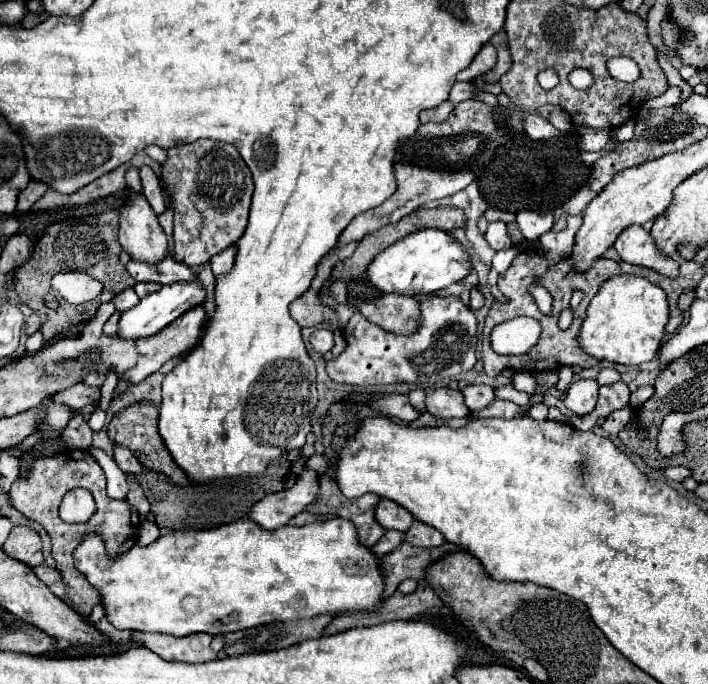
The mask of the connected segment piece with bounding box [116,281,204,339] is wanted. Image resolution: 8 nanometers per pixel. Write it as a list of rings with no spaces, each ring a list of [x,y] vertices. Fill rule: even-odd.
[[[200,281],[166,285],[166,287],[158,289],[156,293],[144,297],[136,307],[132,307],[128,311],[122,311],[120,321],[118,321],[116,337],[120,337],[120,339],[146,339],[150,335],[156,335],[166,325],[170,325],[174,319],[178,319],[184,311],[188,311],[188,309],[192,309],[200,303],[204,303],[204,289],[202,289]]]

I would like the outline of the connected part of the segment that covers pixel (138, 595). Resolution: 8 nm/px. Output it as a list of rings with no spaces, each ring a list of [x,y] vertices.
[[[240,519],[216,529],[208,529],[208,531],[176,531],[176,533],[168,533],[158,537],[154,543],[146,545],[146,547],[132,547],[130,551],[108,559],[106,551],[104,551],[104,543],[100,539],[100,535],[86,535],[86,539],[82,541],[82,545],[78,545],[78,549],[74,551],[74,559],[76,559],[76,567],[80,573],[84,573],[88,577],[88,581],[100,591],[102,595],[102,605],[106,609],[106,617],[110,619],[110,623],[116,629],[128,629],[128,631],[150,631],[150,633],[164,633],[164,635],[176,635],[176,637],[184,637],[184,635],[192,635],[192,633],[208,633],[208,635],[220,635],[220,633],[230,633],[230,631],[240,631],[240,629],[250,629],[250,627],[258,627],[258,625],[266,625],[266,623],[274,623],[274,621],[294,621],[294,619],[310,619],[316,615],[356,615],[356,613],[370,613],[370,611],[378,611],[386,597],[384,597],[384,573],[382,573],[382,563],[380,563],[380,555],[376,555],[370,547],[364,547],[362,543],[358,543],[358,535],[356,535],[356,527],[354,523],[350,523],[348,519],[328,519],[328,521],[316,521],[312,525],[302,525],[302,527],[294,527],[294,525],[284,525],[280,529],[268,531],[264,527],[258,527],[254,521],[250,519]]]

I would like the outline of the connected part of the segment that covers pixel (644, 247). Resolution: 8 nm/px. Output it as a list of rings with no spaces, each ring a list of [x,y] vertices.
[[[634,225],[634,227],[628,227],[626,231],[622,231],[622,235],[618,235],[614,247],[616,247],[618,255],[622,257],[622,261],[626,261],[626,263],[644,265],[644,267],[656,269],[668,277],[678,275],[678,263],[670,261],[664,255],[658,255],[650,233],[644,231],[640,225]]]

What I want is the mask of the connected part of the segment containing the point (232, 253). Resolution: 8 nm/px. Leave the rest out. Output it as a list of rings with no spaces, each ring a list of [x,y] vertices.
[[[230,245],[226,251],[220,251],[218,255],[214,255],[210,259],[210,267],[212,267],[212,273],[214,277],[220,277],[224,273],[230,273],[230,269],[234,267],[234,259],[236,259],[236,251],[238,247],[236,245]]]

